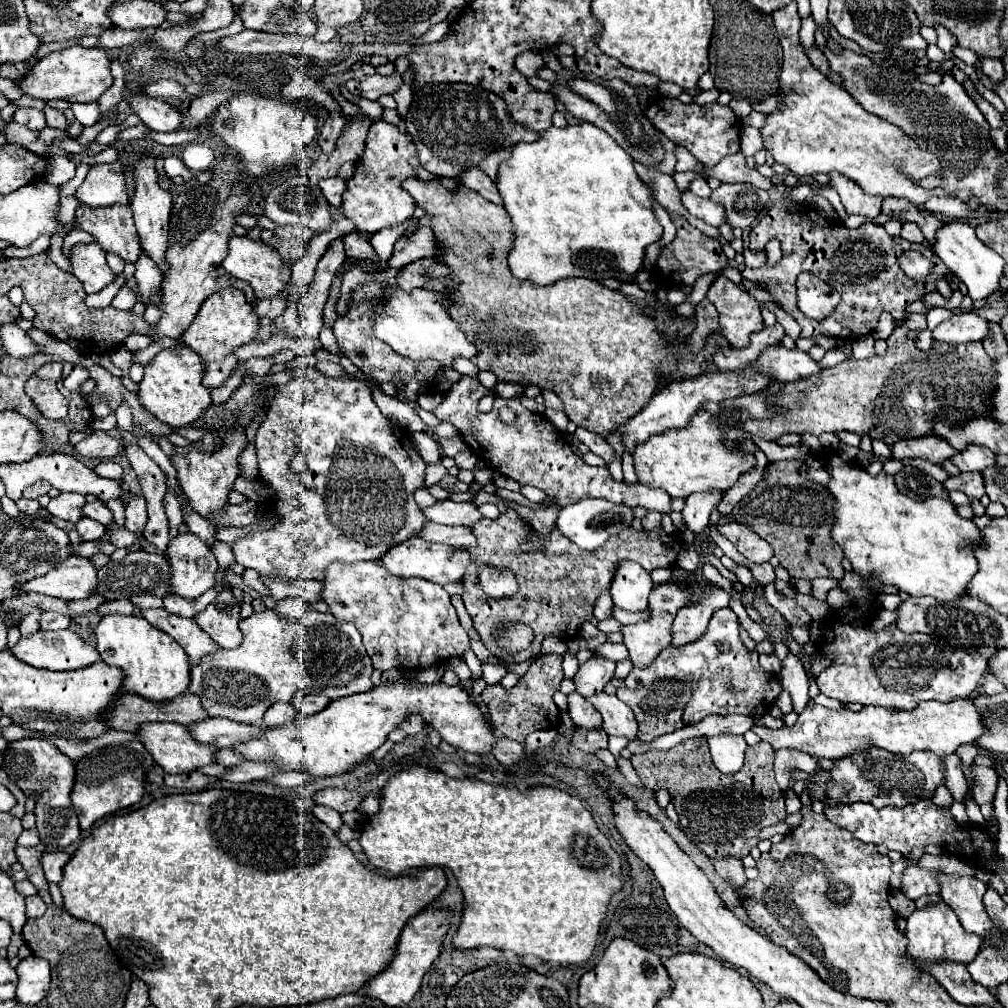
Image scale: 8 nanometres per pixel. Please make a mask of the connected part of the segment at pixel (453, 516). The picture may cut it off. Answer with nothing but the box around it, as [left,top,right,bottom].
[421,500,481,526]

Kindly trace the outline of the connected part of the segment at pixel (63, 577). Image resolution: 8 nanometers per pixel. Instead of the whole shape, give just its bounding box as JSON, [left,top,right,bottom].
[21,556,97,600]

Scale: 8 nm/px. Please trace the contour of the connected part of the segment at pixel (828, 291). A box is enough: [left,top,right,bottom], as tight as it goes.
[797,274,841,320]

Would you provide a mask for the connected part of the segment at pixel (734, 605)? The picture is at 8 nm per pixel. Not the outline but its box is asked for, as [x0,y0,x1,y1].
[729,592,765,642]

